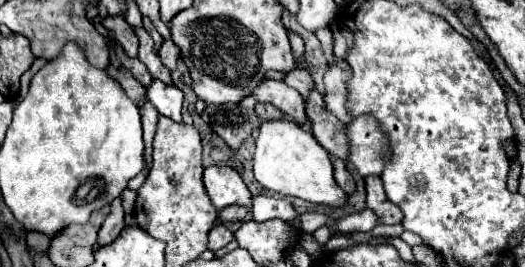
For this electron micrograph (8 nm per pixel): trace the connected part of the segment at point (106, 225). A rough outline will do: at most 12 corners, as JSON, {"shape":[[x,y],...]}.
{"shape":[[117,197],[99,229],[99,245],[109,245],[123,231],[123,207]]}

